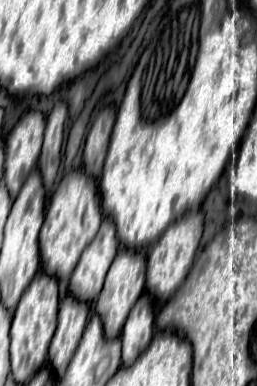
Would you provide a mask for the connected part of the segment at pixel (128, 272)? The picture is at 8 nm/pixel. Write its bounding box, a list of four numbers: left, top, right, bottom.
[95,252,147,336]

